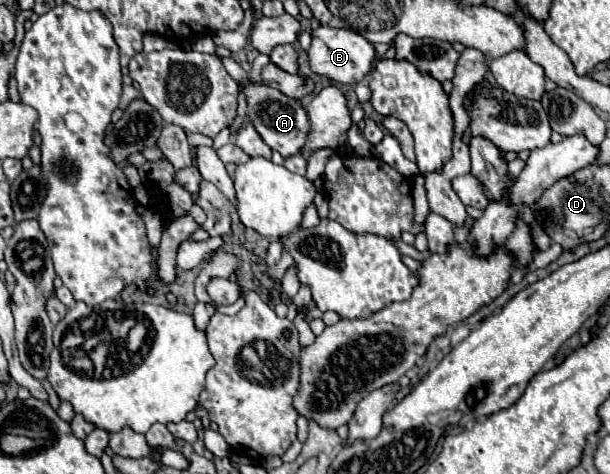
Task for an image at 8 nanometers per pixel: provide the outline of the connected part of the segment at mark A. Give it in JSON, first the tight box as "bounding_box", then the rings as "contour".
{"bounding_box":[221,58,309,158],"contour":[[[221,58],[223,66],[227,68],[227,72],[231,74],[233,80],[237,80],[239,84],[243,82],[245,86],[245,94],[247,94],[247,106],[249,106],[249,120],[253,122],[255,130],[261,134],[261,138],[273,148],[277,150],[283,158],[289,158],[289,156],[295,156],[303,150],[303,144],[307,144],[307,132],[309,132],[309,120],[307,120],[307,112],[303,110],[303,106],[281,94],[279,90],[275,88],[269,88],[269,86],[253,86],[247,78],[247,72],[233,60],[233,58]]]}

